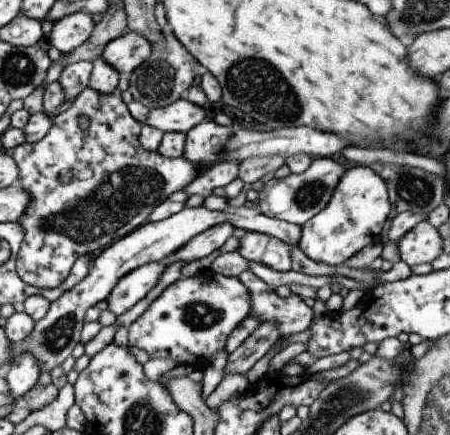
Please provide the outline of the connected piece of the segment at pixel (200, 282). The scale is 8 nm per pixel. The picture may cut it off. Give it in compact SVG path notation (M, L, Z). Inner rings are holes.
M203 270L188 278L179 278L169 284L148 306L147 309L127 328L128 345L143 349L151 358L173 359L176 366L197 366L205 364L210 357L225 347L229 333L248 317L252 301L248 289L237 276L224 276L213 270Z

